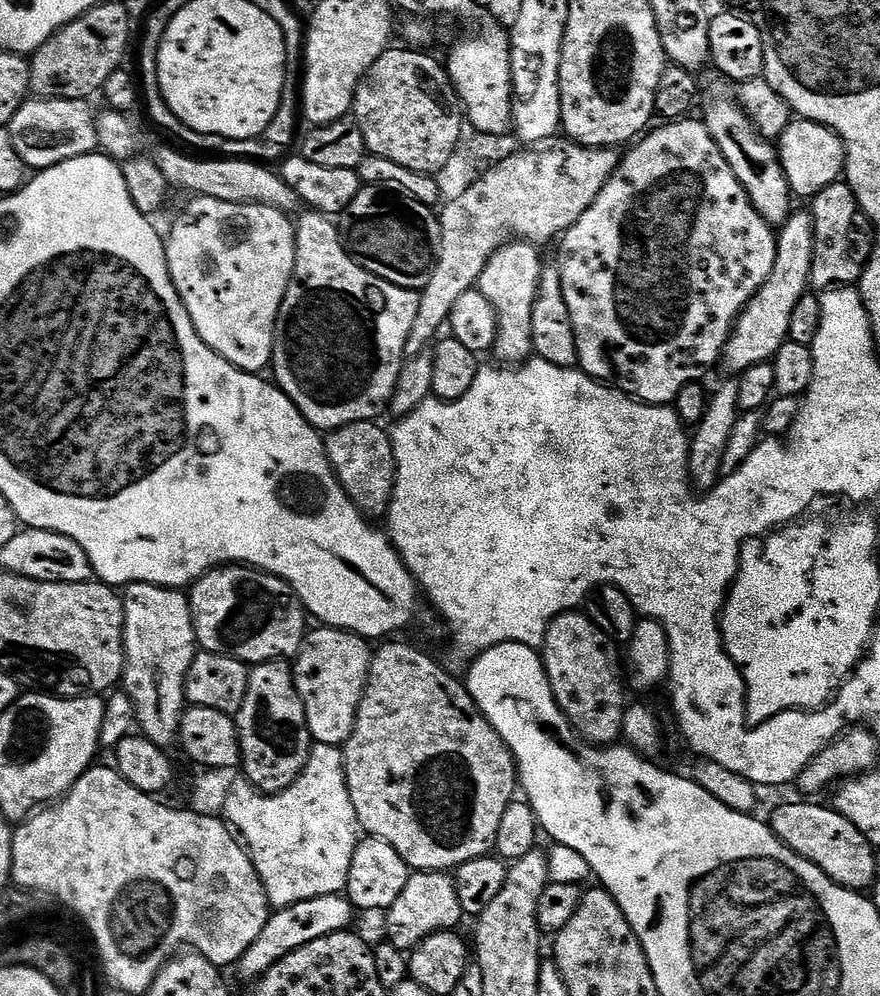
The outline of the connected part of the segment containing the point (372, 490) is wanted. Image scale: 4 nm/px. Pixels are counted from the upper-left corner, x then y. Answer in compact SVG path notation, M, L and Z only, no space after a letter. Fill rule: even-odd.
M370 420L354 422L331 429L324 440L324 451L328 454L331 471L336 471L345 494L357 504L353 505L369 517L383 517L387 513L396 482L396 455L392 453L392 437L378 425Z

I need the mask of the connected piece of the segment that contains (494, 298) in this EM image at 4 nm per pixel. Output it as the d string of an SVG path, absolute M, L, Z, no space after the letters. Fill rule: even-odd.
M493 254L486 261L479 277L478 288L484 293L496 309L496 321L500 329L496 335L495 351L505 356L505 361L520 362L533 355L532 347L532 307L535 306L538 293L536 287L540 284L540 276L532 264L507 264L499 260L499 255Z

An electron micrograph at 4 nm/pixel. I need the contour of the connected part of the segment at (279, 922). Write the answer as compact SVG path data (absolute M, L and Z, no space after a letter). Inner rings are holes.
M340 894L310 898L293 904L291 908L273 911L262 934L240 957L238 968L241 968L246 975L252 976L251 978L259 978L283 956L290 954L296 948L301 948L306 942L314 942L318 938L329 936L332 932L345 931L351 925L348 923L351 922L352 915L354 915L352 903Z

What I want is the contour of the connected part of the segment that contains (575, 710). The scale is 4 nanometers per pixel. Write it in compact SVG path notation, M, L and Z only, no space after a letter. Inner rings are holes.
M576 610L562 612L548 625L542 645L544 672L548 675L557 706L571 720L572 727L577 733L593 745L608 746L619 741L622 736L623 713L621 704L616 705L621 702L624 694L624 688L620 685L620 660L616 657L618 648L614 641L598 627L595 620L587 615L579 616L580 614Z

